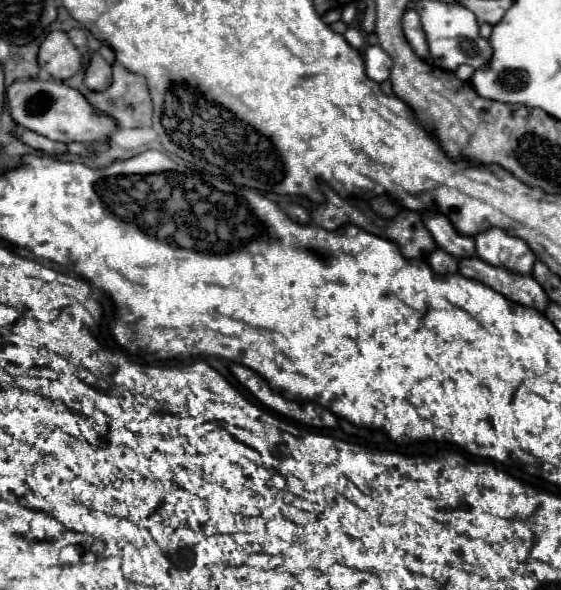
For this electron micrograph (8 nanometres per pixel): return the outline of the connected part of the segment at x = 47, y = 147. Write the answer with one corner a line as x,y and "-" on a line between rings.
18,130
16,132
16,138
36,150
42,150
42,152
48,152
48,154
62,154
66,152
66,144
62,142
54,142
54,140
48,140
36,132
30,132
30,130

